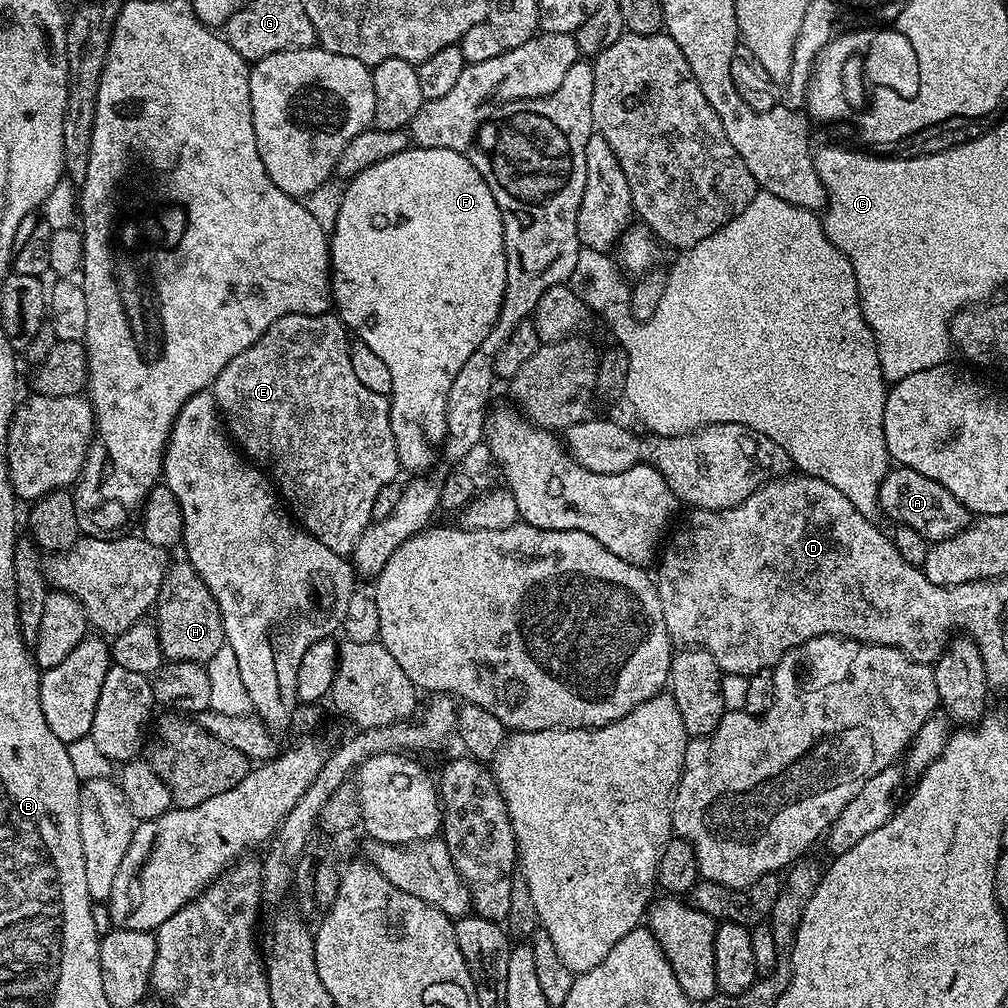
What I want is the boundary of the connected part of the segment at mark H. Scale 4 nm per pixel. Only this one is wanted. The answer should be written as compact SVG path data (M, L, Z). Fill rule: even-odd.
M187 562L169 563L168 573L164 576L154 605L155 616L154 625L165 661L204 664L214 658L214 654L218 654L220 647L226 643L218 604L214 602L206 582L202 582L194 566Z

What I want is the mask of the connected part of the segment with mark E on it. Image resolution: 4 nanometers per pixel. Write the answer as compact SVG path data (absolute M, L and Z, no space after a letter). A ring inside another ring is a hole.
M290 314L278 318L254 346L242 350L238 358L234 358L218 374L215 384L210 389L216 398L216 406L220 409L220 415L230 433L231 439L242 449L243 455L249 461L255 462L270 477L277 493L282 497L283 503L290 509L291 515L302 525L304 531L312 533L322 546L334 550L334 554L347 557L352 548L358 542L362 530L372 520L374 510L374 498L378 498L378 490L382 486L393 483L396 475L401 475L400 459L396 449L394 430L390 430L390 400L382 394L374 394L374 390L366 390L358 377L354 375L354 369L350 367L350 333L345 328L339 316L325 314L323 316L311 316L310 314Z

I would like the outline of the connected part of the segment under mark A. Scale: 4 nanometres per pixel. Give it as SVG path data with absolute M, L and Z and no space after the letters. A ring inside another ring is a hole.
M899 466L893 467L884 476L880 484L878 508L893 520L893 525L910 527L927 542L950 538L966 530L974 520L973 513L969 512L965 504L959 504L954 494L946 490L946 486L934 482L934 478L926 478L926 474L918 474L918 470Z

